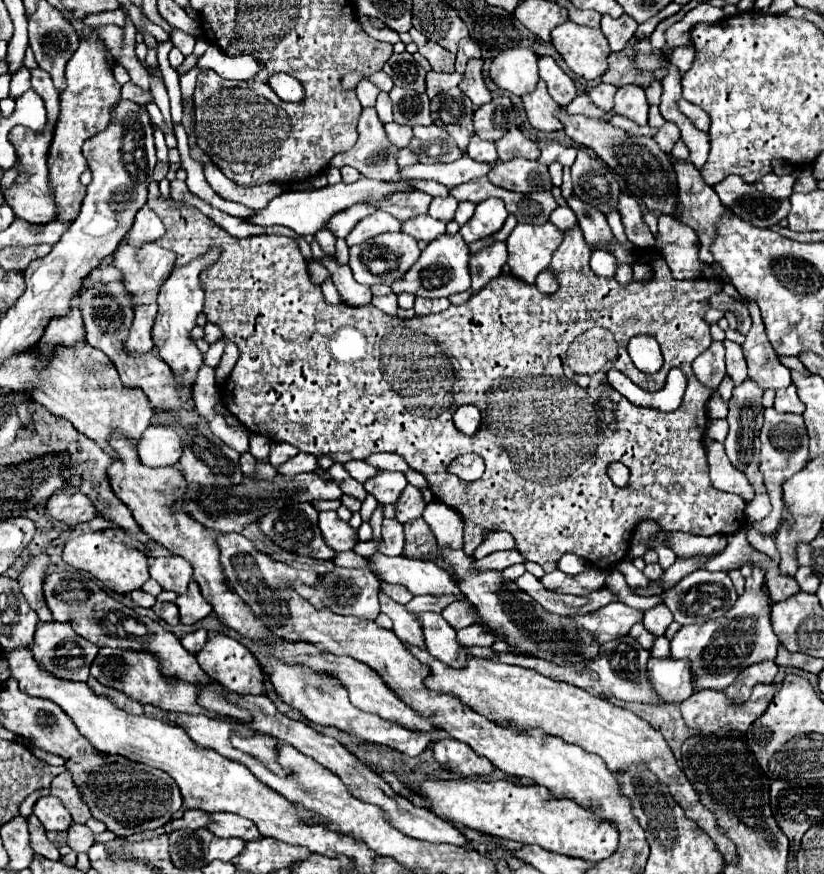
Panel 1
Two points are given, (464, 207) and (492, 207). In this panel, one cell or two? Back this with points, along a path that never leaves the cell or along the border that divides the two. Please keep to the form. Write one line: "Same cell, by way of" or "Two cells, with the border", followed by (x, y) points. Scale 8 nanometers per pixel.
Two cells, with the border (461, 226), (464, 226), (473, 217), (476, 205)

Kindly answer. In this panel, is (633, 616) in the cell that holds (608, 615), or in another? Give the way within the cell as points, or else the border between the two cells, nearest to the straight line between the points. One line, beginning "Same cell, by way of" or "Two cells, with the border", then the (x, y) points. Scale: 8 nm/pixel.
Same cell, by way of (615, 616)

